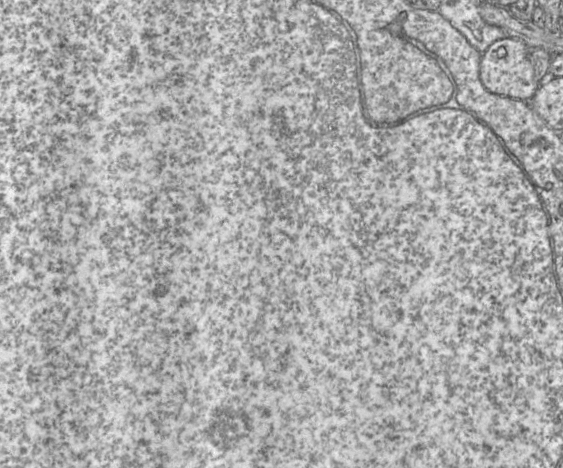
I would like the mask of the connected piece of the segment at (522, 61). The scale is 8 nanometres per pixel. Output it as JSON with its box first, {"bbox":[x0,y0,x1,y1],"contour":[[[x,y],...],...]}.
{"bbox":[480,37,540,103],"contour":[[[506,37],[495,41],[482,53],[480,80],[492,93],[530,103],[540,83],[536,80],[534,67],[529,58],[530,49],[520,40]]]}

